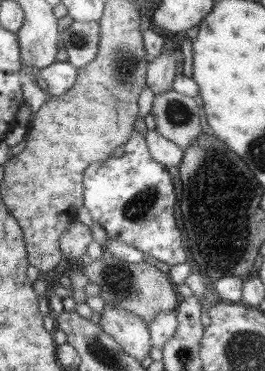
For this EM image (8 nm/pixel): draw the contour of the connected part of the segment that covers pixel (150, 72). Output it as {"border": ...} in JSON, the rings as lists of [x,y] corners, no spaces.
{"border":[[[177,48],[174,49],[173,54],[164,51],[159,57],[150,61],[145,73],[147,89],[150,89],[154,95],[171,90],[176,77],[175,69],[178,60]]]}

